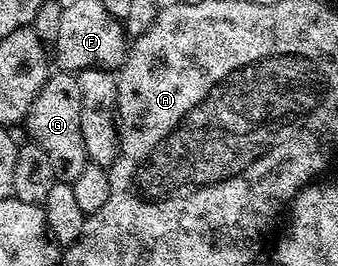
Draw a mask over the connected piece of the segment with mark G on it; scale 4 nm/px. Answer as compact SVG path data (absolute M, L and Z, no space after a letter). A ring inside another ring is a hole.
M69 71L53 73L45 81L37 101L29 109L25 128L30 142L41 145L42 151L53 165L53 173L60 183L77 181L81 169L87 164L85 137L81 137L81 85L78 74Z

